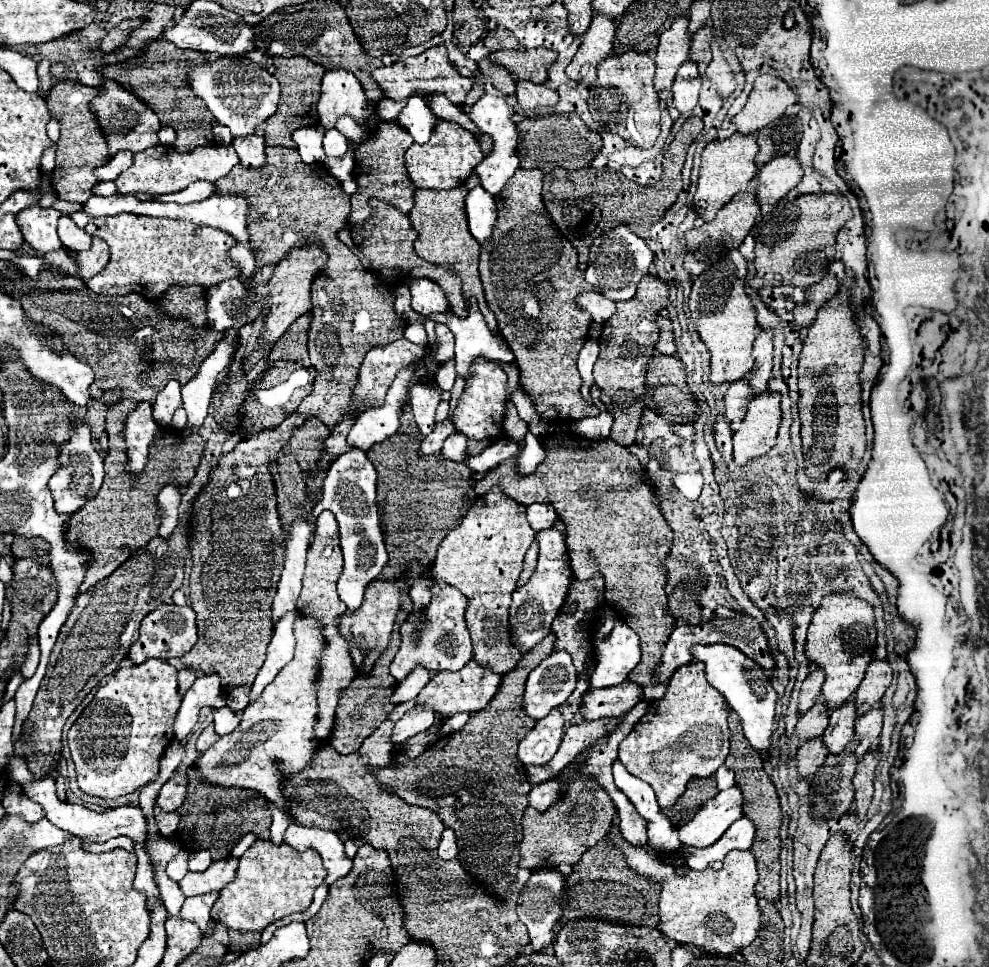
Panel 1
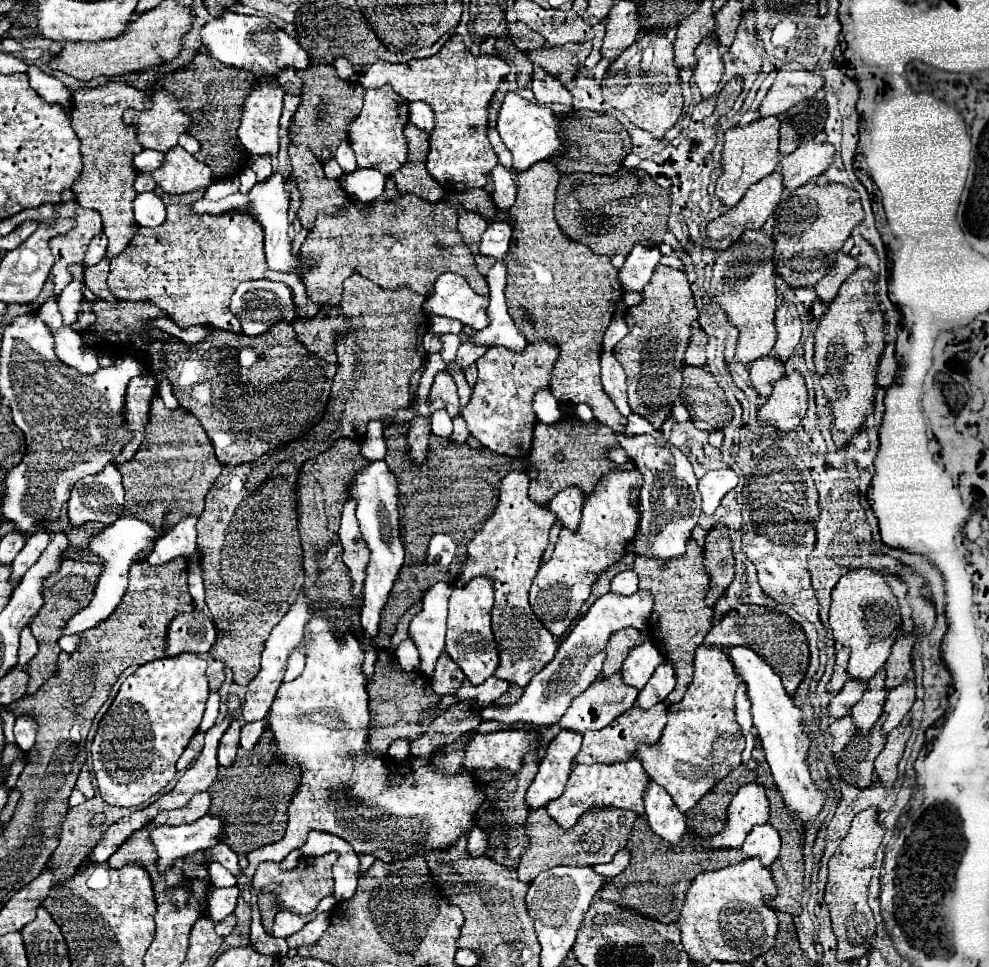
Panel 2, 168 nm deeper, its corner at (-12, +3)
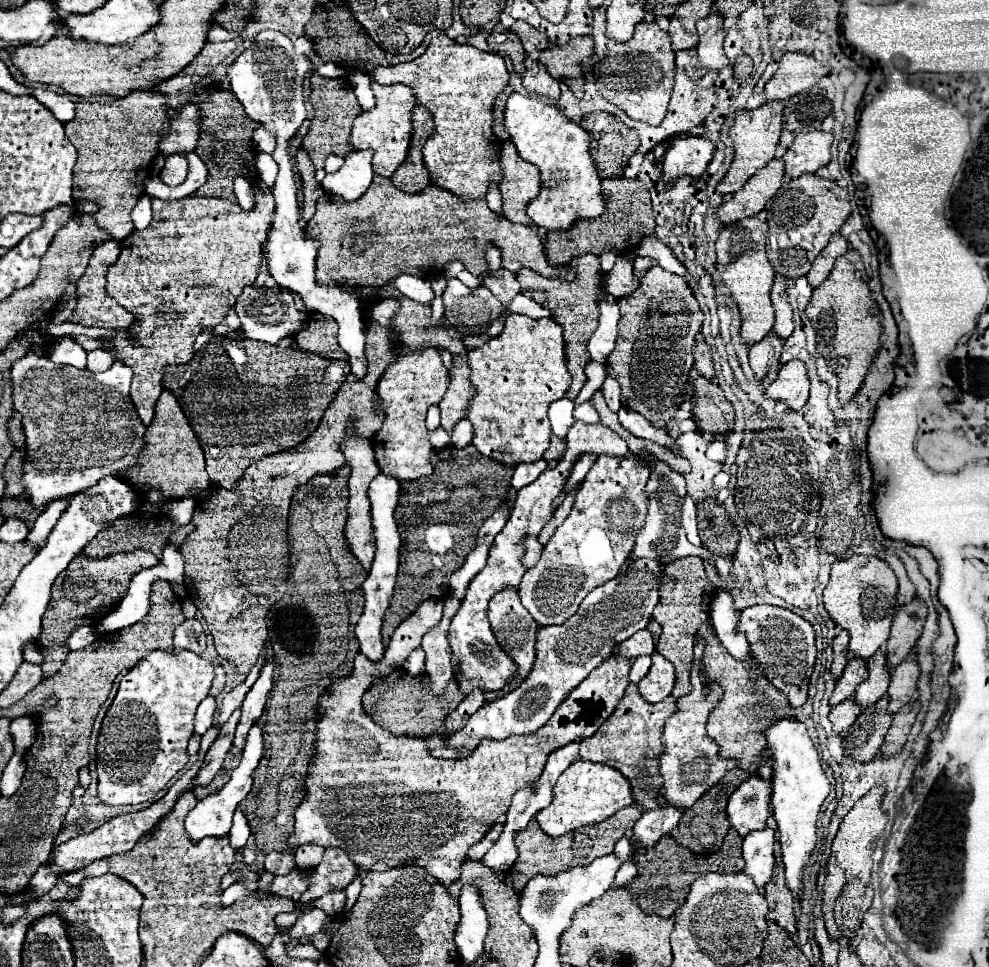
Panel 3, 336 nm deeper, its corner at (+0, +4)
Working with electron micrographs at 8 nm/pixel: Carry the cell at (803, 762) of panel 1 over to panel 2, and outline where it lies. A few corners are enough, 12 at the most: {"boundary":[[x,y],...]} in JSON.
{"boundary":[[851,713],[833,721],[833,751],[841,751],[855,735]]}

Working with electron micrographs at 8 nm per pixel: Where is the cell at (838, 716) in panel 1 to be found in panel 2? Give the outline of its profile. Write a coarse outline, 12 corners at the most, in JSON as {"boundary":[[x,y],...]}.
{"boundary":[[885,669],[869,681],[851,709],[859,731],[867,733],[883,713],[887,699]]}

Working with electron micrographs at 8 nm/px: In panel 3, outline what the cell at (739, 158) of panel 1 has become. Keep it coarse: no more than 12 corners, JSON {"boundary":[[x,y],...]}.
{"boundary":[[783,104],[737,110],[735,158],[717,192],[735,194],[775,156]]}

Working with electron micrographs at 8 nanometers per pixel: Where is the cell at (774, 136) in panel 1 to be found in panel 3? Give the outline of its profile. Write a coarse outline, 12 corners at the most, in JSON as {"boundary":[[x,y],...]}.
{"boundary":[[801,92],[785,102],[779,146],[799,132],[819,130],[831,114],[821,92]]}

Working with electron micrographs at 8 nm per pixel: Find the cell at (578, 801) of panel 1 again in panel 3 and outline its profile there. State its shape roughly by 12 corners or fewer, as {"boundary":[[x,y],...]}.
{"boundary":[[641,808],[565,836],[533,818],[517,832],[511,866],[517,892],[533,874],[555,874],[607,856]]}

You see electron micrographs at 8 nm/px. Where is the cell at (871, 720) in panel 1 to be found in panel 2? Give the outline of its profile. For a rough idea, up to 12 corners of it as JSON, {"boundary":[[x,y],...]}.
{"boundary":[[915,681],[889,691],[883,711],[885,733],[891,733],[913,707]]}

